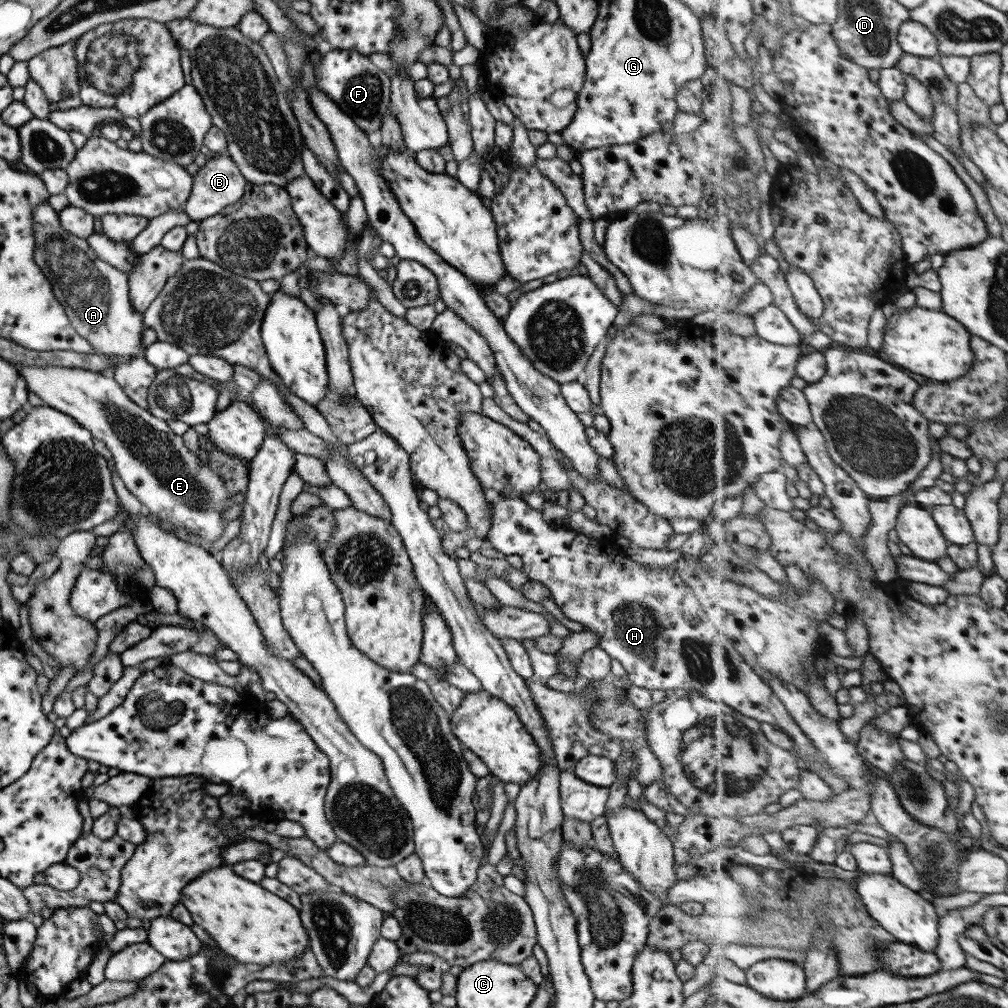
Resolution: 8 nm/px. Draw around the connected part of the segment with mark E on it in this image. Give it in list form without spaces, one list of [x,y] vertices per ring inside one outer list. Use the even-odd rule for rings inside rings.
[[[16,365],[16,369],[26,379],[29,391],[36,393],[46,406],[60,410],[79,422],[86,430],[92,433],[93,438],[102,440],[106,448],[112,453],[116,473],[124,482],[126,488],[143,504],[143,509],[155,514],[160,520],[166,520],[174,526],[186,528],[190,534],[196,534],[204,540],[203,545],[216,542],[224,534],[222,514],[234,503],[230,491],[226,489],[224,480],[213,468],[208,459],[200,461],[200,453],[190,451],[184,445],[184,439],[176,435],[166,420],[156,418],[148,409],[138,406],[122,390],[122,386],[114,378],[106,377],[99,372],[92,372],[84,368],[66,368],[64,366],[24,366]]]

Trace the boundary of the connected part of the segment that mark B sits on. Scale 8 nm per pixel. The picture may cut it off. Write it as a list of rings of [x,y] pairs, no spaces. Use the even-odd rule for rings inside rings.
[[[227,153],[219,154],[216,158],[208,160],[195,174],[191,194],[185,203],[185,214],[196,223],[220,215],[228,206],[242,198],[248,186],[236,162]]]

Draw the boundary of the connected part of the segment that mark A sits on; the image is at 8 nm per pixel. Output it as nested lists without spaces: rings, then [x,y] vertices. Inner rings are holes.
[[[47,200],[32,210],[31,218],[36,244],[34,263],[52,283],[54,296],[62,303],[76,333],[88,340],[98,354],[108,358],[117,355],[117,363],[141,356],[146,350],[140,345],[146,329],[144,312],[132,308],[128,275],[98,258],[86,239],[66,232]]]

